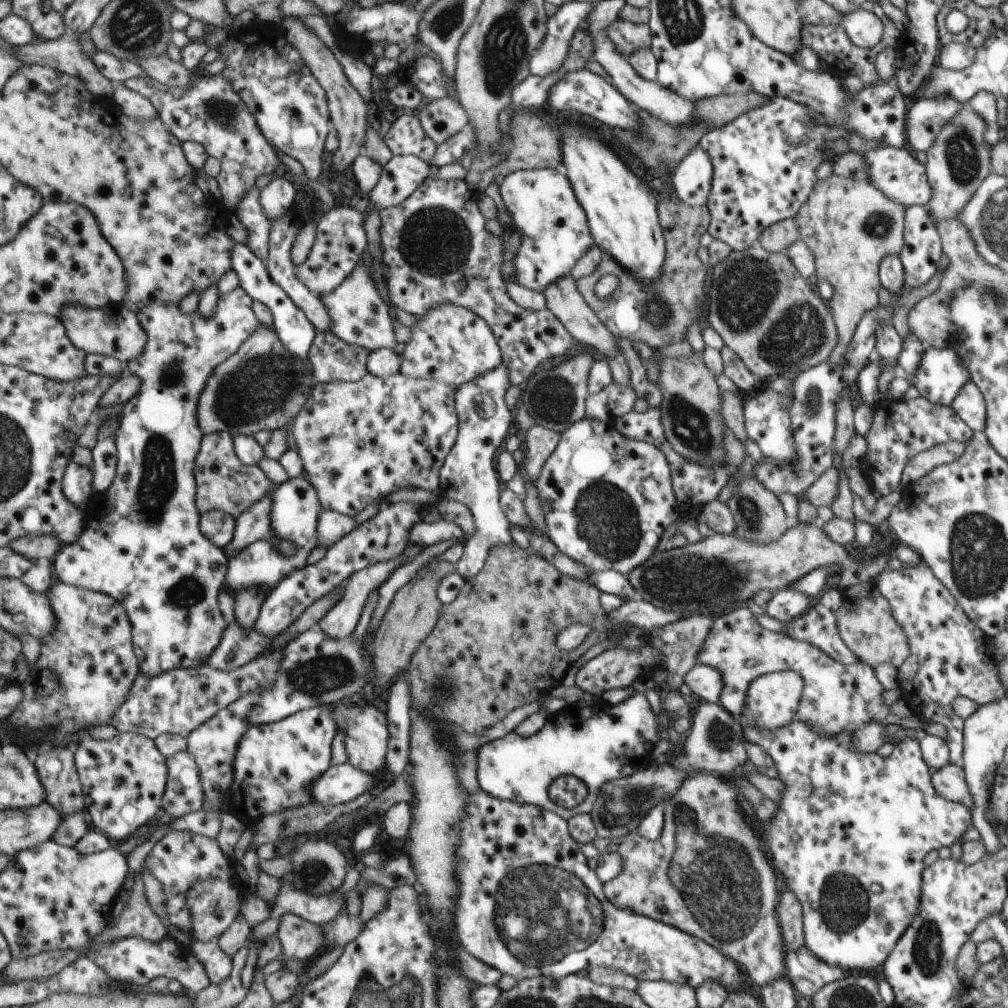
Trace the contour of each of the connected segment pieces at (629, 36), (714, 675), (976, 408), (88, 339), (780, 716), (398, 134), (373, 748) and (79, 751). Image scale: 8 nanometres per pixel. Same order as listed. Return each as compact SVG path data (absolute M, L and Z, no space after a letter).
M617 18L606 28L607 38L626 60L630 54L651 46L651 31L645 23L632 23Z
M696 662L685 673L683 680L689 690L705 702L720 700L723 683L720 672L715 667Z
M968 381L960 389L950 407L973 433L984 430L986 406L978 386L973 381Z
M115 303L98 309L69 305L65 308L61 320L73 344L85 351L87 355L107 355L129 363L143 354L148 341L147 331L140 324L138 314L130 311L123 303Z
M789 669L761 675L748 686L747 705L744 706L743 714L737 718L738 723L742 728L747 725L757 725L762 729L772 729L795 721L803 688L803 679Z
M409 113L397 117L390 124L383 139L393 155L415 155L424 161L428 161L437 149L423 132L418 118Z
M362 700L353 705L341 702L339 705L331 706L332 713L336 719L339 731L344 731L346 749L349 763L353 768L368 772L375 772L383 766L383 756L387 750L387 728L385 728L385 714L379 712L379 708L363 706Z
M127 732L113 740L103 740L87 733L74 748L86 796L85 813L92 827L107 834L114 844L135 836L163 808L169 769L167 757L152 738Z

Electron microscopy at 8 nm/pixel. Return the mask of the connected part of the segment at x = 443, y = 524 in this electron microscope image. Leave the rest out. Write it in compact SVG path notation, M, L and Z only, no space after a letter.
M441 518L433 523L424 523L422 520L415 523L408 535L410 536L408 544L415 543L425 547L443 540L451 544L463 542L465 538L459 525Z

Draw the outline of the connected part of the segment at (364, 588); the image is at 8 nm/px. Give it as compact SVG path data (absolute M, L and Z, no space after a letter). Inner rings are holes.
M400 556L392 561L378 562L354 572L344 584L342 598L325 614L317 627L334 639L353 634L367 594L389 578L391 572L399 567L399 560Z

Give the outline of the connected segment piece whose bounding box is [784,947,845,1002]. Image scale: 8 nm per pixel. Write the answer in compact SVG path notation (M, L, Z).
M805 947L795 952L786 950L785 966L784 976L792 983L793 988L802 994L805 1002L824 984L833 982L845 974L844 970L829 966Z

